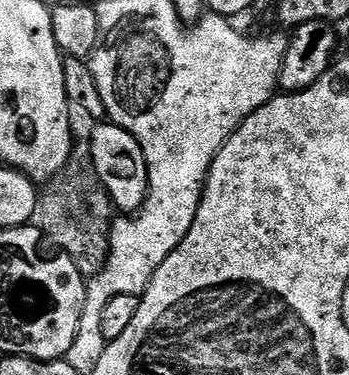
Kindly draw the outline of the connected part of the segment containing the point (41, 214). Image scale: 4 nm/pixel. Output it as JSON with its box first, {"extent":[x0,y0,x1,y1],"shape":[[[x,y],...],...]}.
{"extent":[36,143,114,279],"shape":[[[87,143],[73,144],[66,167],[45,189],[48,190],[45,193],[43,190],[36,202],[36,228],[60,248],[57,250],[63,256],[74,259],[74,267],[78,267],[85,279],[98,276],[108,262],[114,210],[108,192],[94,171],[92,152]]]}

